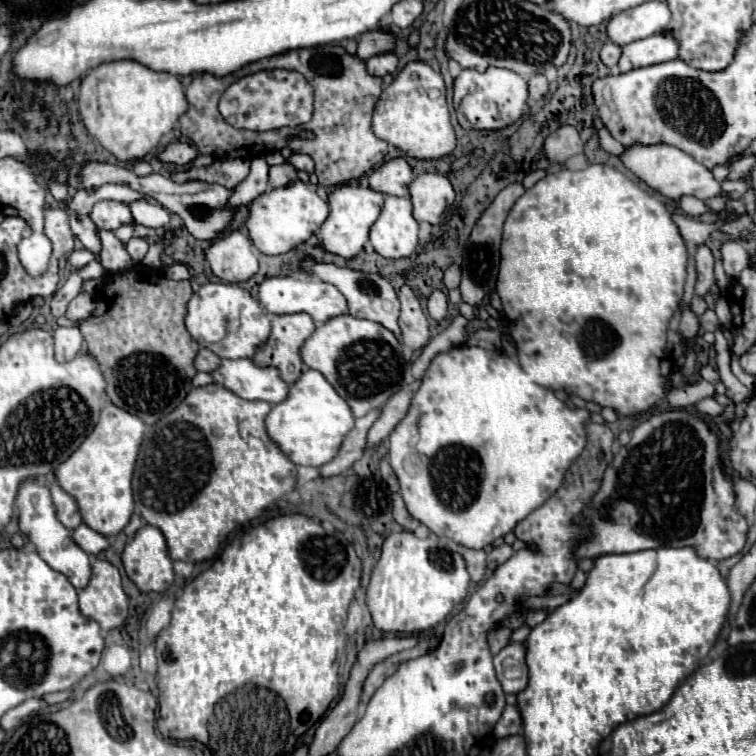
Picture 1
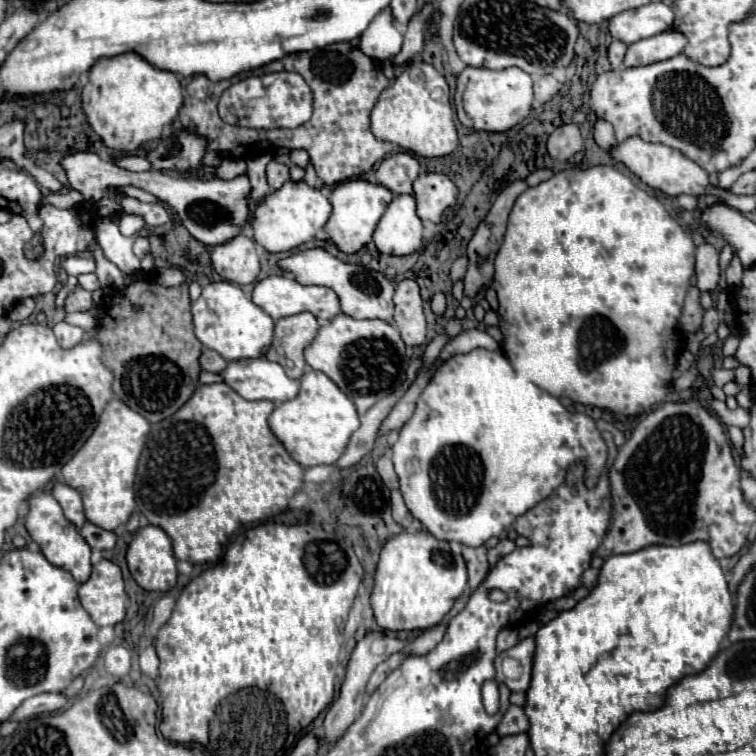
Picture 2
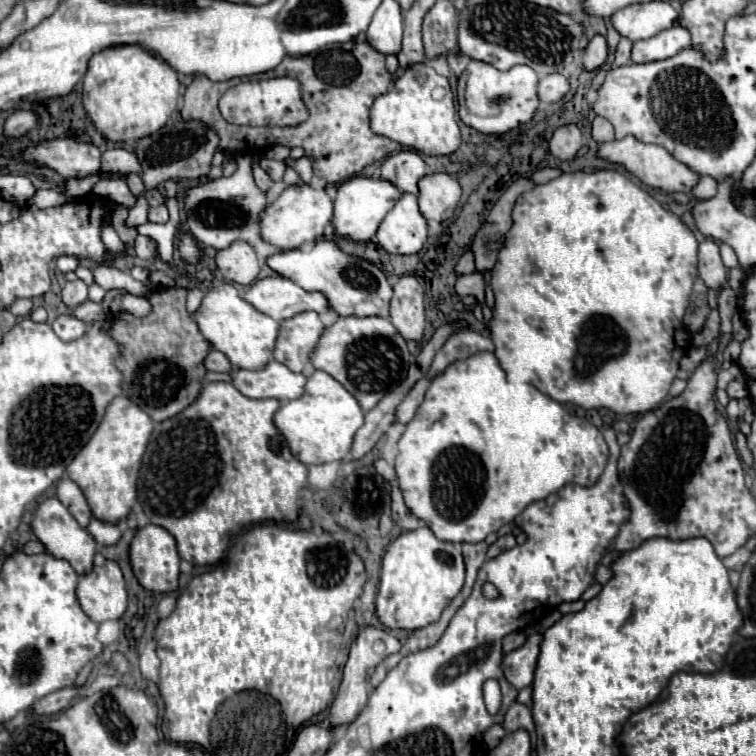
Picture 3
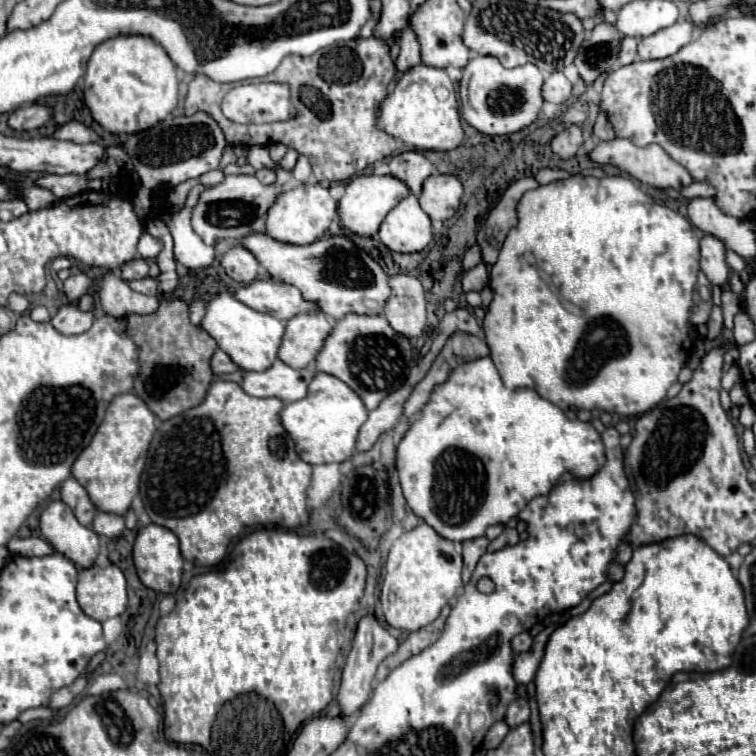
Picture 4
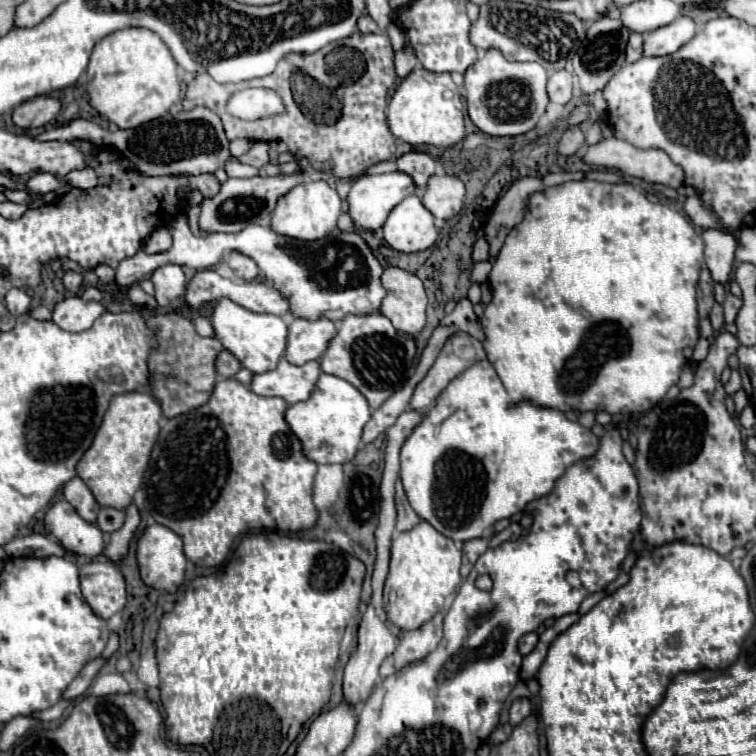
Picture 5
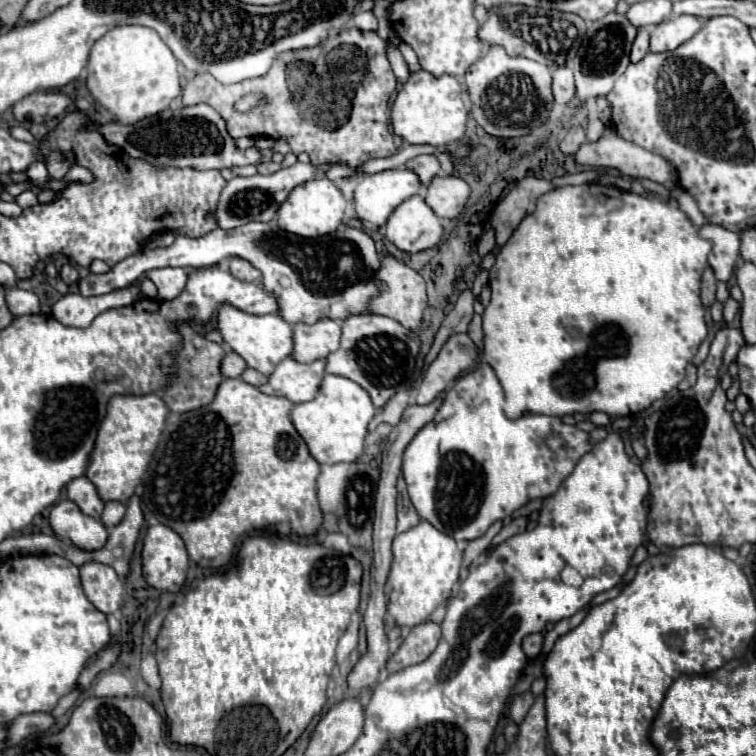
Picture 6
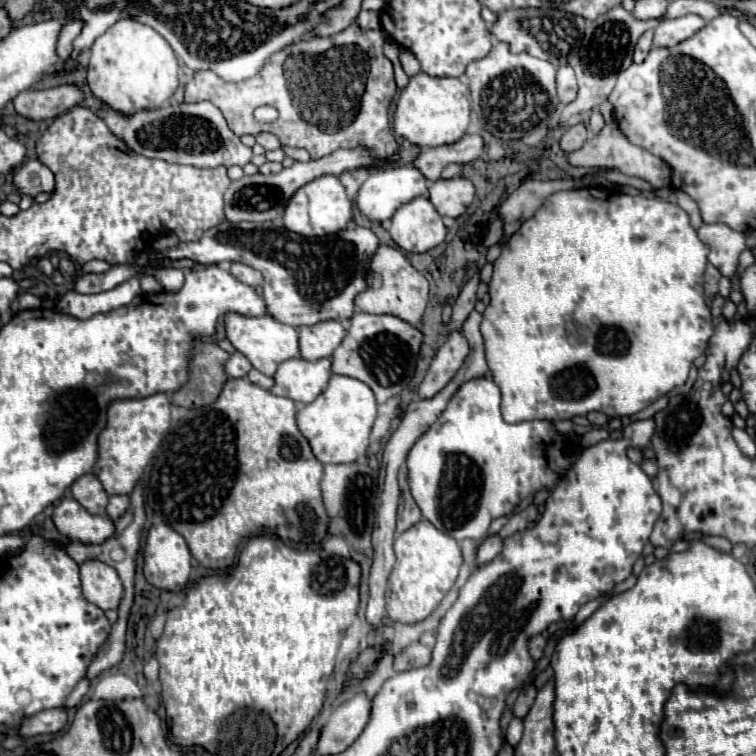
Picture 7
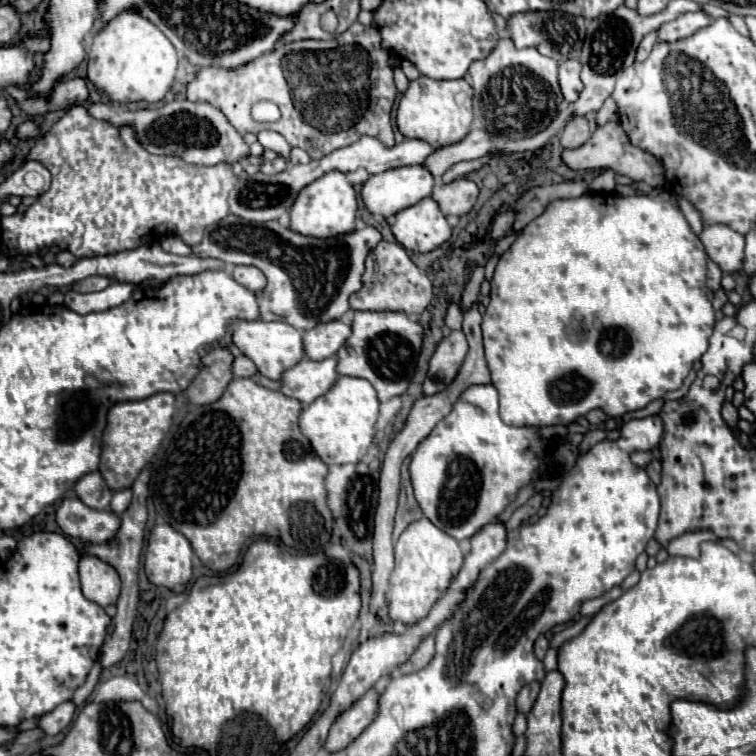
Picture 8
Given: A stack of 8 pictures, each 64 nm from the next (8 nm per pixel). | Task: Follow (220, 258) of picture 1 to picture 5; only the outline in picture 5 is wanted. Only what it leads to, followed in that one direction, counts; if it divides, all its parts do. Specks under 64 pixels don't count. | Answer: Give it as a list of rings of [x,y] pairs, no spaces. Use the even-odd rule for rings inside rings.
[[[228,252],[226,254],[226,264],[232,268],[232,272],[244,280],[256,280],[258,276],[258,266],[252,258],[246,258],[244,254],[238,252]]]

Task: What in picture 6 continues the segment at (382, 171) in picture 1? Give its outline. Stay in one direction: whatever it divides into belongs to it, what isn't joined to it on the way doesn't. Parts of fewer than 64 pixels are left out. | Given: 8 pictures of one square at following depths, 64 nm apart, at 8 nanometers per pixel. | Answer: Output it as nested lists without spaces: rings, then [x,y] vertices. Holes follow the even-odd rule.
[[[420,154],[420,156],[412,158],[406,166],[420,176],[420,182],[424,186],[428,186],[432,182],[432,178],[440,172],[440,162],[434,154]]]

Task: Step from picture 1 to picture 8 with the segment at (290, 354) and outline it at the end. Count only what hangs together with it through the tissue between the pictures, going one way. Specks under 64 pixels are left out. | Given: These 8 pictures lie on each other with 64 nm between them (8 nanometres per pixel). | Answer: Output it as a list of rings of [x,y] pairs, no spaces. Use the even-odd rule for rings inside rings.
[[[340,320],[318,324],[316,328],[304,332],[306,356],[312,360],[326,360],[330,356],[336,356],[336,352],[340,350],[348,336],[350,326]]]

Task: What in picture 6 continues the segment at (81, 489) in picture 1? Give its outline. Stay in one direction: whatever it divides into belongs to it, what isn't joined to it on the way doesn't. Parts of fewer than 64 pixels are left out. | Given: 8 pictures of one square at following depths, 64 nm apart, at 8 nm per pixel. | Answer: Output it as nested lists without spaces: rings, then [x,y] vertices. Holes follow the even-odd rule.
[[[158,394],[146,396],[114,396],[108,402],[108,414],[98,430],[96,446],[90,456],[90,466],[86,476],[96,484],[104,502],[118,500],[128,502],[142,474],[158,446],[160,434],[166,426],[168,406]]]

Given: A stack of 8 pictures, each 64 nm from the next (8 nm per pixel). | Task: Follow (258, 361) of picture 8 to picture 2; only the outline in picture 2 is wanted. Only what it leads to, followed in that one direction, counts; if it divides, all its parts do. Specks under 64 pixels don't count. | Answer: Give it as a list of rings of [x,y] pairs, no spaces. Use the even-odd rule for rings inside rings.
[[[212,282],[202,290],[202,296],[192,304],[196,338],[222,354],[228,362],[264,358],[274,336],[274,320],[258,308],[234,282]]]

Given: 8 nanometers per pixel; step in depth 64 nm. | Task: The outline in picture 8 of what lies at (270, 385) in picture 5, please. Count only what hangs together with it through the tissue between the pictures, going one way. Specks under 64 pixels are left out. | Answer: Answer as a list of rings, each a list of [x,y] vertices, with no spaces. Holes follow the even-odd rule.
[[[304,358],[294,368],[286,370],[282,376],[282,394],[296,398],[304,404],[314,402],[316,398],[324,396],[338,380],[336,358],[326,358],[322,362]]]

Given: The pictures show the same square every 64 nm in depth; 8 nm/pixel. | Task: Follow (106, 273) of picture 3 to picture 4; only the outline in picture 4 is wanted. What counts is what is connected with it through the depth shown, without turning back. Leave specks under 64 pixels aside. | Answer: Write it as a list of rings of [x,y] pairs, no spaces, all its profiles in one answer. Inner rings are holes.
[[[142,278],[142,280],[134,280],[134,282],[128,282],[128,286],[136,292],[142,292],[142,294],[148,294],[148,296],[156,296],[156,280],[154,278]]]

